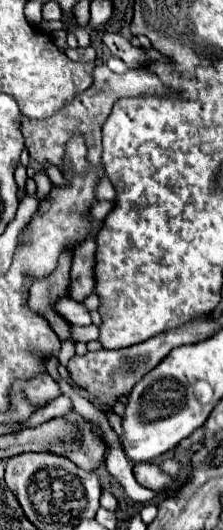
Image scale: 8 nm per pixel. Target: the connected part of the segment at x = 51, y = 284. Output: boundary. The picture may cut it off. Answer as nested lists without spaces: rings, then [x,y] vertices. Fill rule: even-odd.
[[[63,253],[63,257],[59,257],[59,265],[55,269],[55,273],[51,273],[51,277],[45,277],[45,281],[33,281],[31,289],[29,289],[29,305],[31,309],[35,309],[35,313],[39,313],[49,325],[51,329],[55,329],[59,339],[69,339],[69,329],[71,325],[59,317],[53,311],[53,303],[59,297],[67,297],[67,289],[69,289],[69,267],[71,267],[71,255]]]

